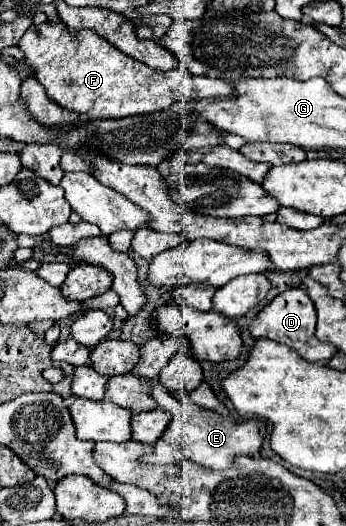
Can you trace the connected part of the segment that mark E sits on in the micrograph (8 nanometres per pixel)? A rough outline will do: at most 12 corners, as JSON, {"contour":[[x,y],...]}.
{"contour":[[158,379],[150,395],[172,415],[144,463],[194,459],[226,469],[258,455],[266,423],[234,421]]}

